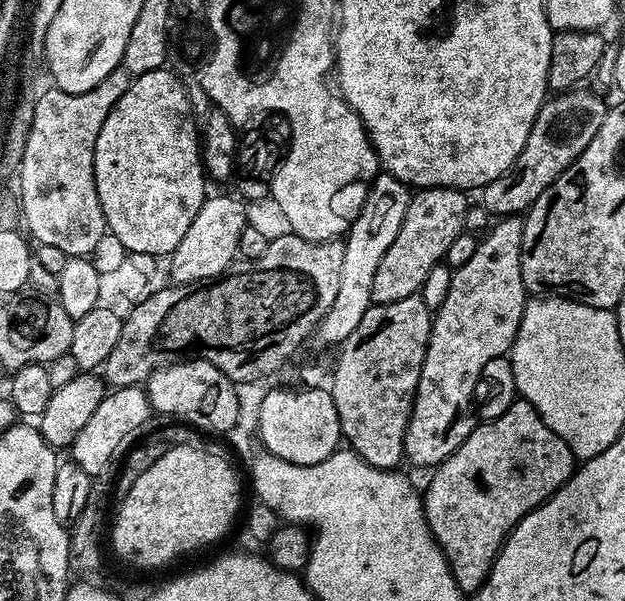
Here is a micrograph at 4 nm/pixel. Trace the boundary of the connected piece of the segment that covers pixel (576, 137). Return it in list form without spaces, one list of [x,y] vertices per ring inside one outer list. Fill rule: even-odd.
[[[587,87],[568,89],[565,93],[555,93],[548,96],[543,102],[541,111],[537,111],[537,119],[533,119],[533,127],[529,131],[529,139],[525,139],[525,147],[521,147],[521,155],[497,179],[493,179],[484,185],[481,190],[481,204],[488,210],[490,216],[495,219],[513,217],[526,214],[527,210],[534,206],[535,200],[541,196],[568,169],[575,160],[593,143],[593,135],[601,128],[609,105],[603,102],[595,93],[590,93]]]

